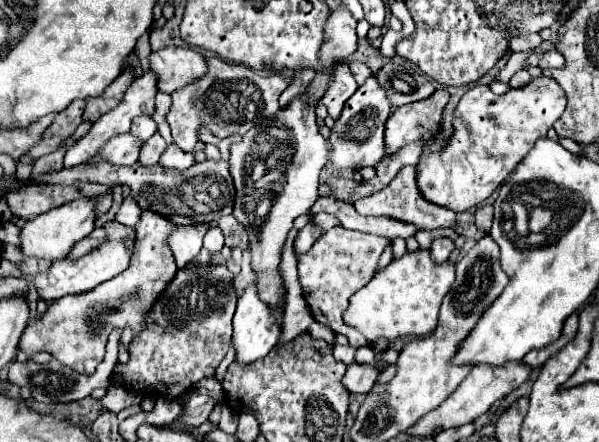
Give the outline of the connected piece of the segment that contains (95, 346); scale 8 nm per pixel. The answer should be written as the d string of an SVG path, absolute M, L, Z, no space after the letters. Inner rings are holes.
M143 212L141 222L135 226L137 242L129 268L87 294L63 296L51 302L41 320L29 324L21 336L19 348L27 354L27 358L33 358L37 352L49 352L75 372L93 374L105 356L105 342L115 326L131 326L135 334L139 334L145 324L147 308L151 308L151 300L163 292L177 272L175 258L167 246L167 236L173 228L175 226L169 220L163 220L163 216ZM115 312L121 312L121 318L113 318Z

